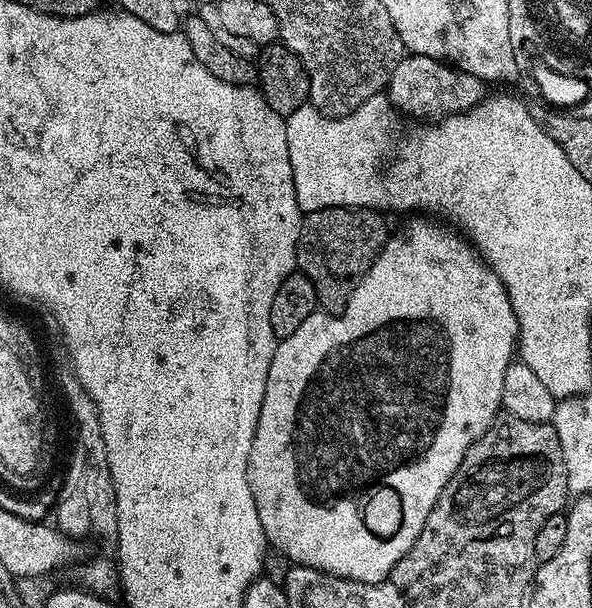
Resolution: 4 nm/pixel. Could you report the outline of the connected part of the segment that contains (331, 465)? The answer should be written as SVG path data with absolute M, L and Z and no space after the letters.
M432 216L409 218L412 219L384 243L370 272L362 276L341 314L317 312L306 316L290 336L277 341L274 360L270 360L270 372L266 376L266 396L262 396L262 412L258 412L258 428L248 457L250 492L269 547L282 552L289 563L366 584L385 581L394 564L410 552L414 540L418 540L418 532L422 532L422 524L426 524L426 516L430 516L430 508L434 508L438 496L442 496L442 488L446 488L454 472L458 472L458 464L462 464L466 452L501 413L502 380L506 380L506 368L514 360L520 336L518 320L502 280L461 231Z

